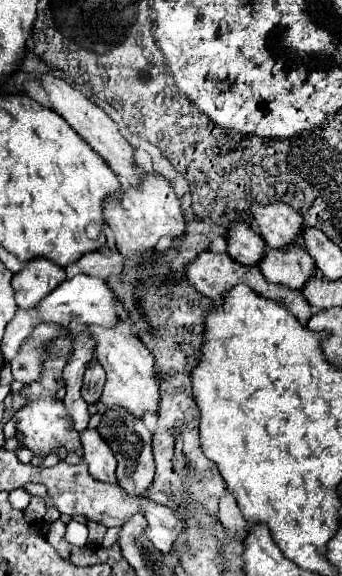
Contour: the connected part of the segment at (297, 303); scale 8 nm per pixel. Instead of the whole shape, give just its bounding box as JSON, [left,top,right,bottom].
[184,250,312,324]

